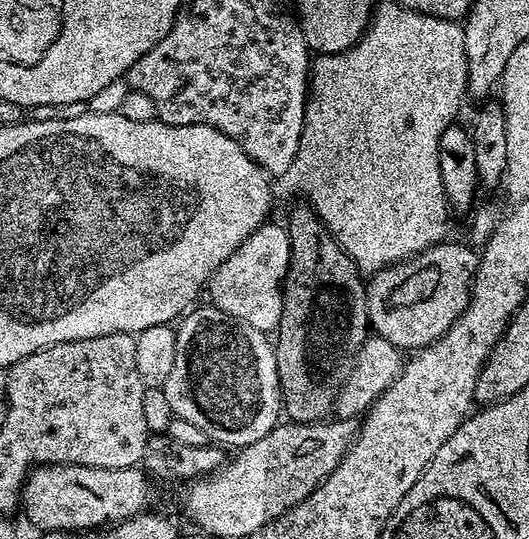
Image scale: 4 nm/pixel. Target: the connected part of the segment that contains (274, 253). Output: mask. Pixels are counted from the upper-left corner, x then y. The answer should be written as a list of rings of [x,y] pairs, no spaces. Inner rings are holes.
[[[273,223],[261,225],[220,267],[208,282],[209,304],[232,319],[270,335],[277,330],[282,314],[282,286],[290,266],[290,234]]]

